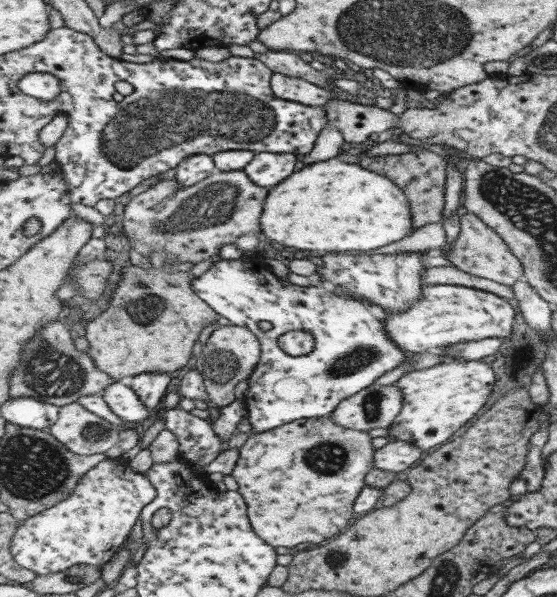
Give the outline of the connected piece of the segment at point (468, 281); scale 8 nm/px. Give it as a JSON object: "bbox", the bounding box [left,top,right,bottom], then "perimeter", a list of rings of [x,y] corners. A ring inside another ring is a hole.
{"bbox":[422,266,513,302],"perimeter":[[[451,266],[427,268],[425,272],[422,273],[422,281],[424,282],[424,285],[429,286],[439,284],[465,286],[467,288],[475,288],[477,290],[483,290],[495,294],[510,302],[512,302],[513,299],[513,289],[511,289],[510,286],[497,284],[486,280],[485,278],[470,276],[469,274],[452,268]]]}

